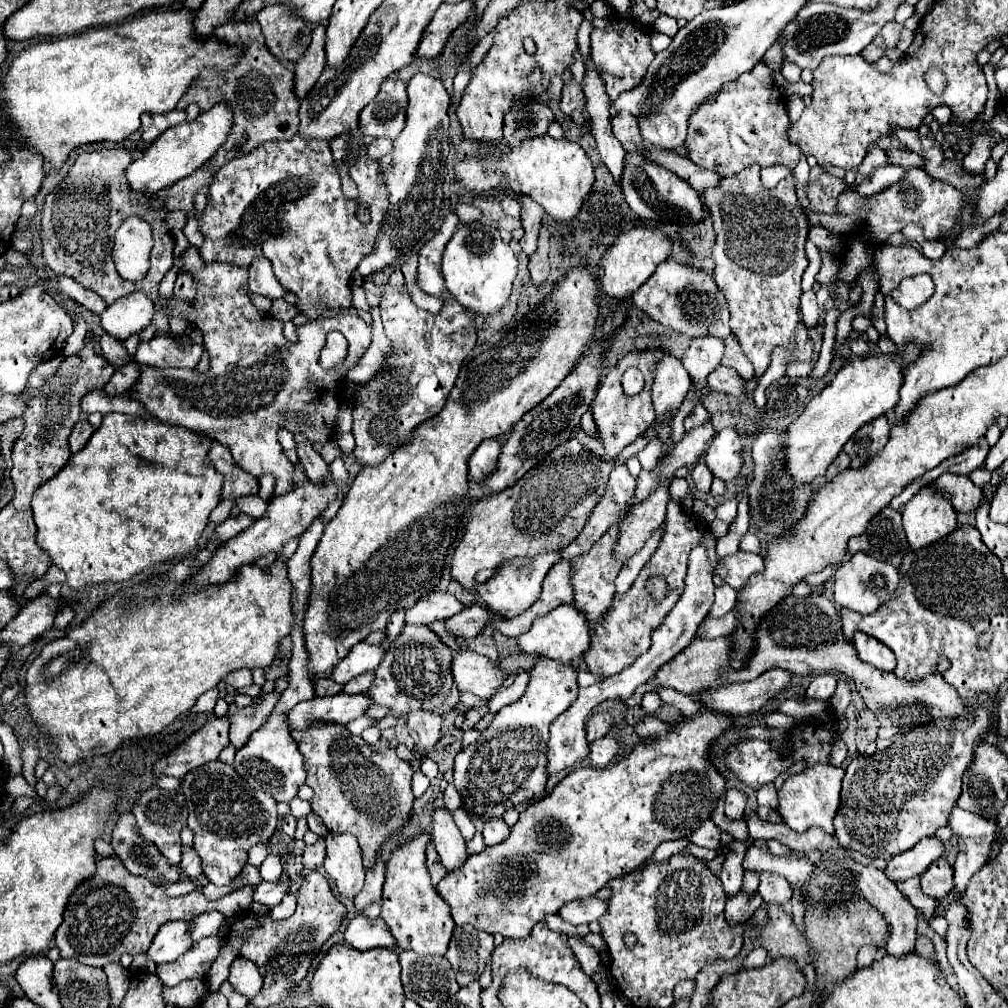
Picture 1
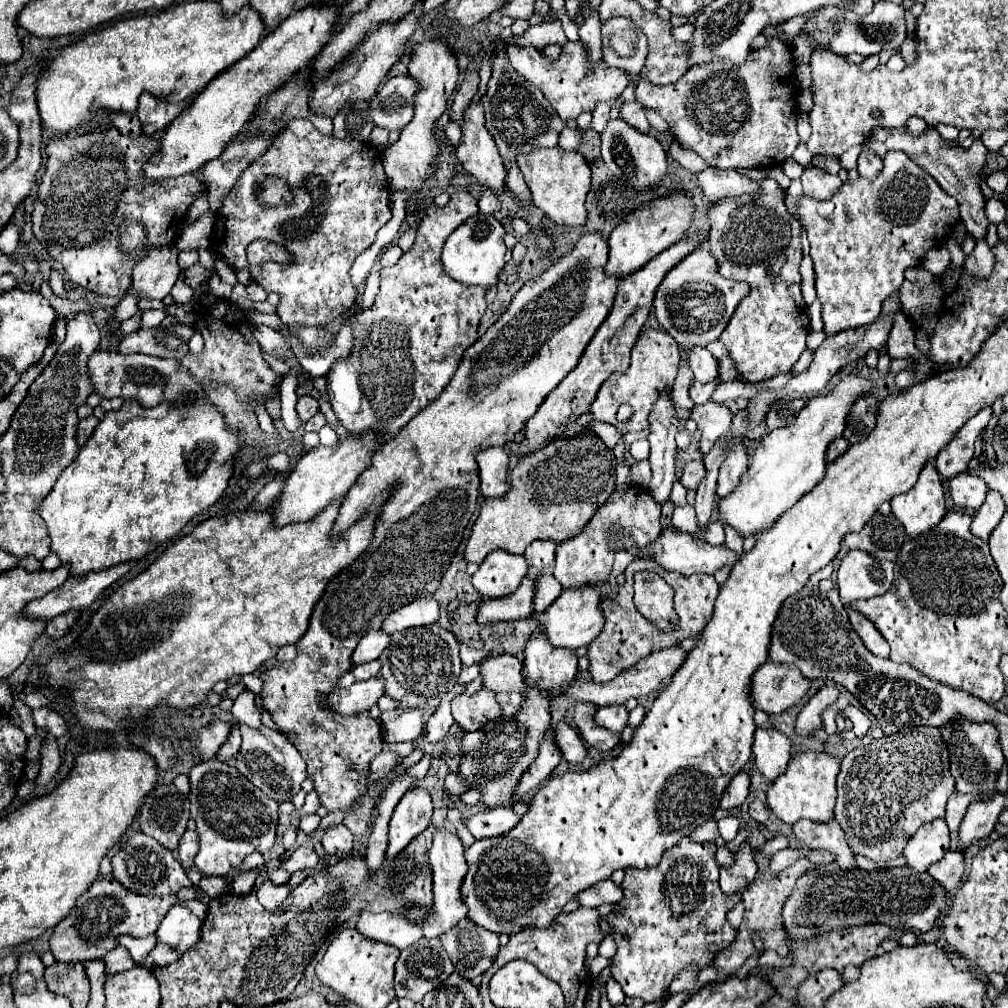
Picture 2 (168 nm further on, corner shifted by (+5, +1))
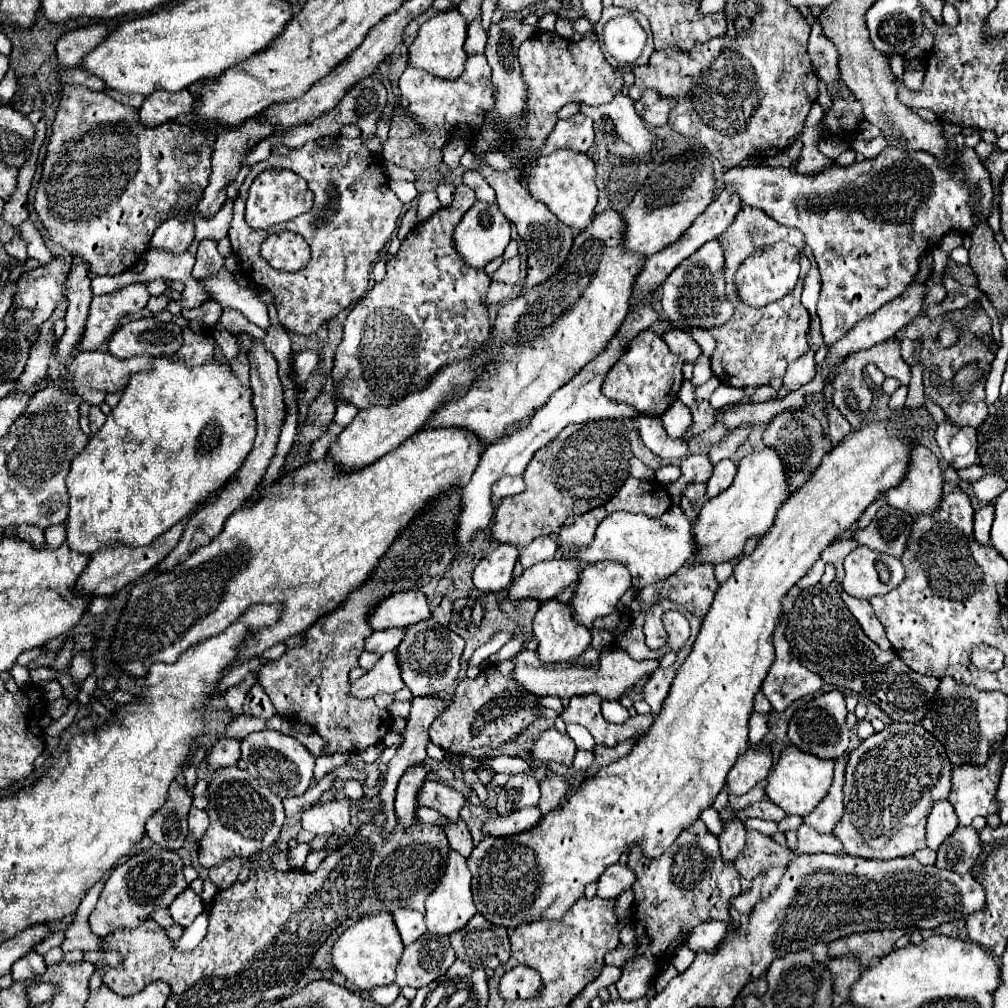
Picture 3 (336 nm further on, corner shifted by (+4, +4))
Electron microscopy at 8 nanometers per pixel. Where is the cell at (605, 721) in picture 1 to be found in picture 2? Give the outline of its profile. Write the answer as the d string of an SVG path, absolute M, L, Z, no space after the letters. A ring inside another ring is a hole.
M606 706L598 708L594 722L602 728L608 728L612 732L622 732L628 722L628 710L624 706Z

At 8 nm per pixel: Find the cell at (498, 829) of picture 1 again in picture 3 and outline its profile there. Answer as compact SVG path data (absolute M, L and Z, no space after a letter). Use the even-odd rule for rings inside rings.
M527 807L527 809L515 811L513 815L505 815L505 817L495 815L495 819L487 819L485 831L495 837L507 837L507 835L529 831L541 821L541 817L543 813L539 807Z

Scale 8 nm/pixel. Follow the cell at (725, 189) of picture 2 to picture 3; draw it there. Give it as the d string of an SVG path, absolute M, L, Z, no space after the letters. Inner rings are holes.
M887 147L883 153L879 153L877 157L873 159L863 159L863 161L855 161L853 165L847 165L847 167L841 167L841 165L831 165L827 167L827 171L819 171L815 175L801 175L789 167L765 167L765 165L757 165L757 167L745 167L745 169L731 169L723 175L725 179L725 185L733 185L737 189L737 193L741 195L741 201L743 205L751 205L751 207L757 207L757 209L763 209L771 219L775 219L777 223L781 225L789 225L789 227L795 227L803 233L803 241L805 245L813 251L813 257L819 265L819 271L821 271L821 295L819 295L819 301L817 301L817 315L821 319L821 331L823 331L823 339L827 345L833 345L835 341L839 341L857 321L873 315L879 307L883 307L885 303L893 301L895 297L899 297L913 281L915 281L915 275L919 271L919 257L927 251L927 249L933 249L943 235L947 235L949 231L957 231L957 233L963 233L963 235L969 235L973 231L973 227L979 223L979 219L973 215L973 207L979 209L981 213L981 221L987 221L989 215L991 215L991 207L993 207L993 187L991 187L991 179L989 179L989 173L987 169L981 165L975 149L971 147L947 147L947 157L941 161L937 159L935 155L927 153L927 151L899 151L899 149L893 149L893 147Z

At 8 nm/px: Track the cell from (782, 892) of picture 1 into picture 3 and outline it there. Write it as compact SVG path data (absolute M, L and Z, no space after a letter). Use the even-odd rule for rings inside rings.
M805 823L797 829L797 841L799 853L833 853L833 855L841 855L841 843L833 837L833 835L819 835L819 831L815 831L813 827L807 827Z

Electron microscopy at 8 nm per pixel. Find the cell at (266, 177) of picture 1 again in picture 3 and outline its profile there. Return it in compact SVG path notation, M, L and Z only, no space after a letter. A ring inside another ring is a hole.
M319 137L305 143L301 149L293 149L287 157L271 155L267 161L251 167L251 173L235 197L235 215L229 229L229 241L233 255L241 263L243 275L261 289L267 289L275 295L275 307L281 325L289 331L311 335L331 317L367 293L369 269L373 261L379 259L389 237L393 235L401 211L403 203L389 189L383 165L369 153L361 137L345 139L345 143L339 141L339 137ZM265 169L291 169L293 173L303 175L303 179L309 181L309 189L315 193L313 211L265 231L251 229L243 219L245 199L253 179ZM279 231L299 233L309 243L311 261L303 269L287 273L267 267L259 247L263 239Z

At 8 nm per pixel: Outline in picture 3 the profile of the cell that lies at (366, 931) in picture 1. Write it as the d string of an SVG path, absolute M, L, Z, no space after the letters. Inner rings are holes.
M397 909L393 911L393 921L399 929L399 935L403 939L405 945L411 945L413 941L417 941L425 931L425 917L419 911L413 909Z

